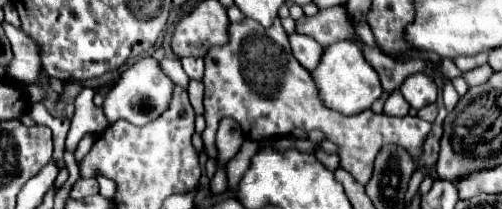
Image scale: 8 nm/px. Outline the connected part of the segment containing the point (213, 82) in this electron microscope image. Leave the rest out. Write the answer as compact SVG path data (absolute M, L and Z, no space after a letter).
M246 19L230 25L230 43L214 47L206 53L204 73L204 119L206 129L202 133L204 153L216 161L216 173L210 181L214 193L228 189L226 169L218 163L216 129L222 117L232 117L240 123L242 131L252 141L270 141L282 135L290 135L292 129L320 129L326 139L340 147L340 165L354 175L362 185L372 179L374 159L386 145L398 145L410 153L414 161L424 151L424 141L430 133L430 123L420 117L390 117L386 113L374 113L372 109L358 115L344 115L326 107L320 99L314 77L292 55L292 47L280 19L274 19L270 27L258 25L258 21Z

